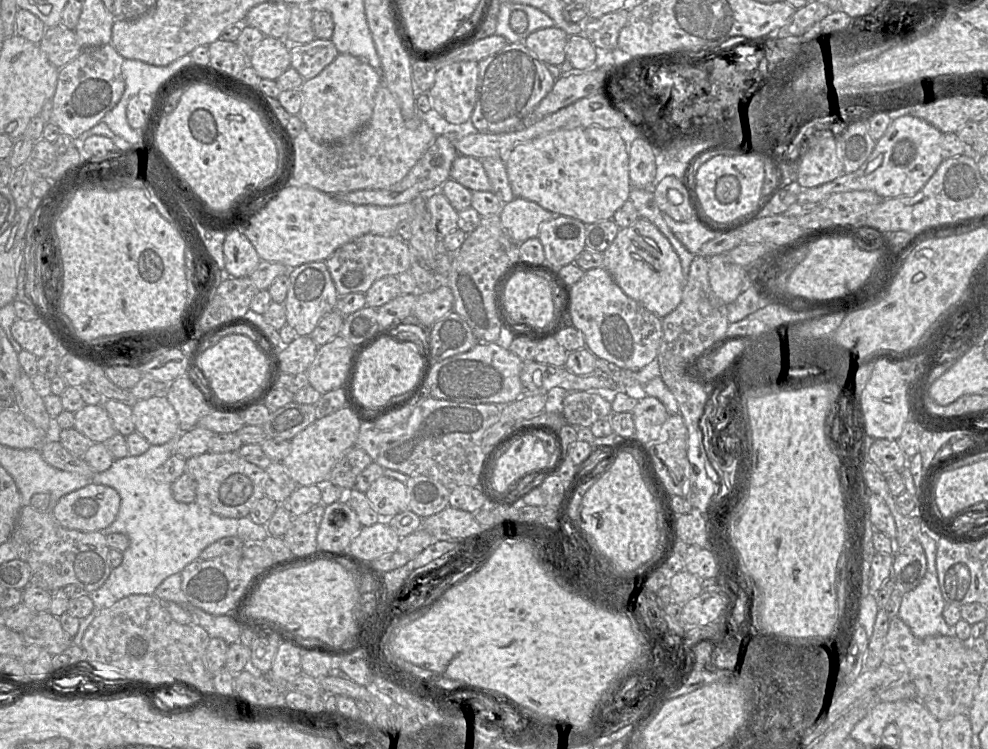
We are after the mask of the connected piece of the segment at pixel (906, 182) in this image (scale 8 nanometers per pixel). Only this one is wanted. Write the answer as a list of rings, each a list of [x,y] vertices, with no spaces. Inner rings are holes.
[[[911,115],[894,117],[884,135],[863,165],[852,173],[843,173],[831,182],[803,188],[797,197],[799,205],[817,205],[831,195],[848,191],[872,191],[881,198],[913,196],[933,176],[941,162],[942,133],[926,121]]]

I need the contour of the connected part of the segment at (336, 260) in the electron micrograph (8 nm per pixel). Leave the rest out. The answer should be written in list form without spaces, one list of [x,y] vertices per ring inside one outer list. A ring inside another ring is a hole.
[[[365,234],[339,247],[325,264],[340,297],[349,293],[365,294],[375,281],[409,271],[414,261],[415,252],[396,234],[392,236]]]

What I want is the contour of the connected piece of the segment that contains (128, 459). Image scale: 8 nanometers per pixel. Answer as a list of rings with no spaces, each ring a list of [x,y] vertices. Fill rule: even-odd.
[[[174,436],[164,444],[150,445],[148,450],[141,455],[127,455],[120,459],[114,459],[107,470],[94,474],[92,483],[114,488],[121,498],[121,505],[116,519],[110,526],[99,532],[105,537],[112,533],[124,534],[129,538],[130,545],[122,553],[122,563],[117,568],[111,570],[105,583],[99,589],[87,593],[93,602],[94,608],[86,618],[80,619],[78,632],[72,638],[73,645],[82,647],[82,639],[86,630],[102,610],[133,594],[154,595],[157,587],[165,579],[173,574],[181,573],[187,565],[197,560],[203,550],[214,542],[225,537],[237,537],[244,543],[262,543],[269,535],[266,526],[255,524],[248,516],[243,518],[226,518],[216,515],[208,509],[204,509],[204,507],[199,506],[196,502],[186,504],[174,499],[171,491],[172,483],[168,483],[163,475],[163,464],[175,453],[175,446],[178,441],[179,436]]]

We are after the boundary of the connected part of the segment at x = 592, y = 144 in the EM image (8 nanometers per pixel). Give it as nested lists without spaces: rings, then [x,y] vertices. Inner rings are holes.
[[[602,127],[558,130],[517,145],[505,159],[510,187],[516,198],[537,203],[554,215],[563,215],[592,224],[610,220],[629,200],[632,189],[629,179],[628,147],[617,130]]]

